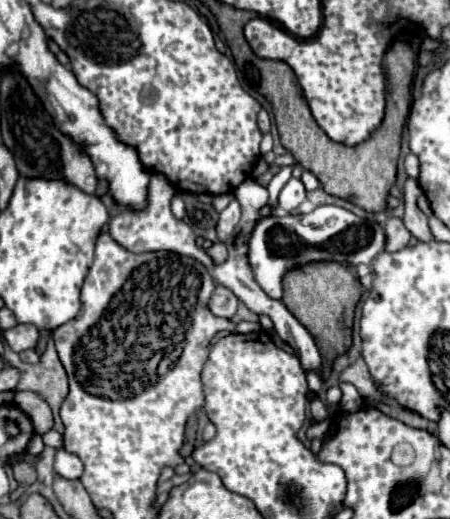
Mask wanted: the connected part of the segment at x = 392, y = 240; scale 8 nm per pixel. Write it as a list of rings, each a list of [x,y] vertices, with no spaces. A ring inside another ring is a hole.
[[[389,218],[387,220],[385,236],[387,236],[387,242],[385,242],[387,252],[397,252],[397,250],[405,248],[409,238],[411,238],[411,234],[407,232],[407,228],[403,226],[403,222],[399,218]]]

